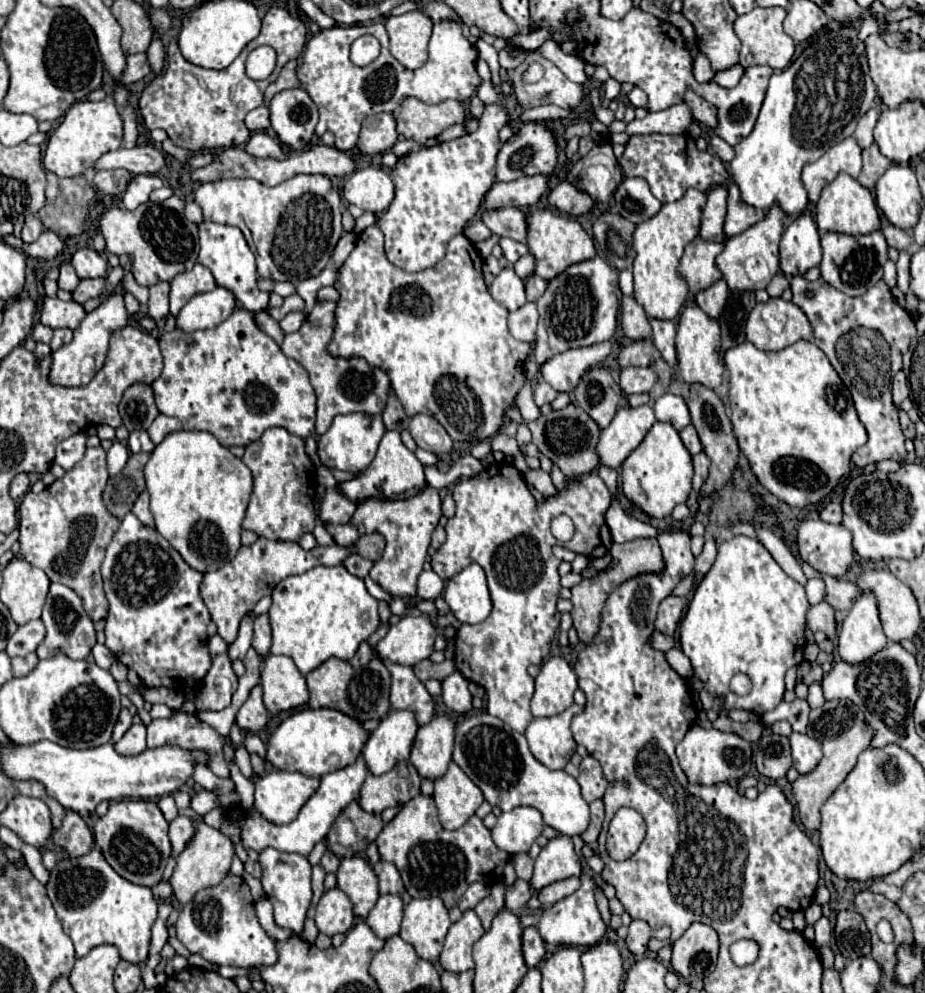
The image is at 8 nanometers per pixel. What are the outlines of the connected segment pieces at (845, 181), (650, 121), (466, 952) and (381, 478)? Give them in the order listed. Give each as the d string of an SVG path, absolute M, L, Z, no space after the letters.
M837 175L831 183L827 183L821 191L821 197L817 201L817 213L815 221L819 225L819 231L837 231L845 235L867 235L869 231L877 231L881 227L879 211L875 205L875 199L867 187L861 187L857 179L851 175Z
M687 103L673 105L665 111L657 113L647 113L645 119L635 119L627 123L625 133L627 135L651 135L651 133L661 133L661 135L683 135L687 133L691 125L691 111Z
M465 911L463 917L449 927L449 933L439 957L443 969L453 973L463 973L467 969L473 969L475 963L473 963L471 947L483 933L485 929L477 919L475 911Z
M387 431L379 443L379 451L377 451L377 457L375 461L371 463L371 467L365 471L365 473L359 473L353 481L347 481L347 483L341 483L341 491L355 503L367 499L367 497L385 497L385 499L391 499L393 495L399 495L399 493L405 493L413 487L417 489L423 489L427 483L425 483L425 475L423 475L423 465L419 463L419 459L415 457L413 451L409 451L403 441L401 441L401 435L399 431Z

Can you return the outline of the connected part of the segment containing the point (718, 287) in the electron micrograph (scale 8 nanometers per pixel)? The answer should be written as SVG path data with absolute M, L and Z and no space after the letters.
M721 279L721 281L713 283L711 287L699 291L699 293L695 295L695 303L697 303L709 317L717 319L717 317L721 315L723 307L725 307L727 291L729 291L729 287L727 287L727 283Z

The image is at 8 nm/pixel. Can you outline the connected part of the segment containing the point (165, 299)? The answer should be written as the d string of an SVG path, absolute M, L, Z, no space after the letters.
M161 281L151 287L149 297L149 317L155 321L161 321L169 315L169 283Z

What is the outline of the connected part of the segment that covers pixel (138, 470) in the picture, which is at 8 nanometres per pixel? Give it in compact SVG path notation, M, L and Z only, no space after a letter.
M131 453L123 471L109 479L103 491L103 501L105 501L105 507L117 519L123 519L131 511L137 495L145 491L143 467L147 459L149 459L149 453Z

